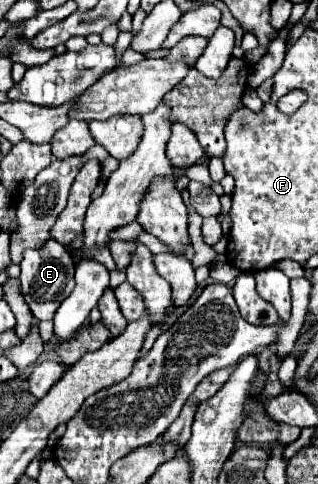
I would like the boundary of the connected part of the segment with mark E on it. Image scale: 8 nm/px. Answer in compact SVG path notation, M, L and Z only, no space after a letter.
M49 238L41 248L33 248L33 250L25 250L23 252L23 260L21 260L21 292L25 296L25 302L29 304L33 316L37 320L51 320L55 310L59 308L61 300L65 300L65 296L69 296L69 292L75 288L75 258L71 256L71 252L61 246L57 240Z

